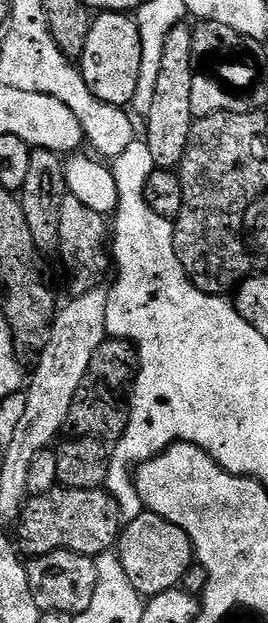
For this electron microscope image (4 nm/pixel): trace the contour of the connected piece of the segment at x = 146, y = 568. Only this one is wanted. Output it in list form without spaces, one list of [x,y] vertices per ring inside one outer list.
[[[147,511],[121,528],[118,552],[130,583],[134,583],[134,587],[145,599],[177,588],[182,575],[186,575],[186,571],[194,563],[192,544],[186,531],[182,531],[182,527],[174,527],[174,523],[162,519],[162,515]]]

